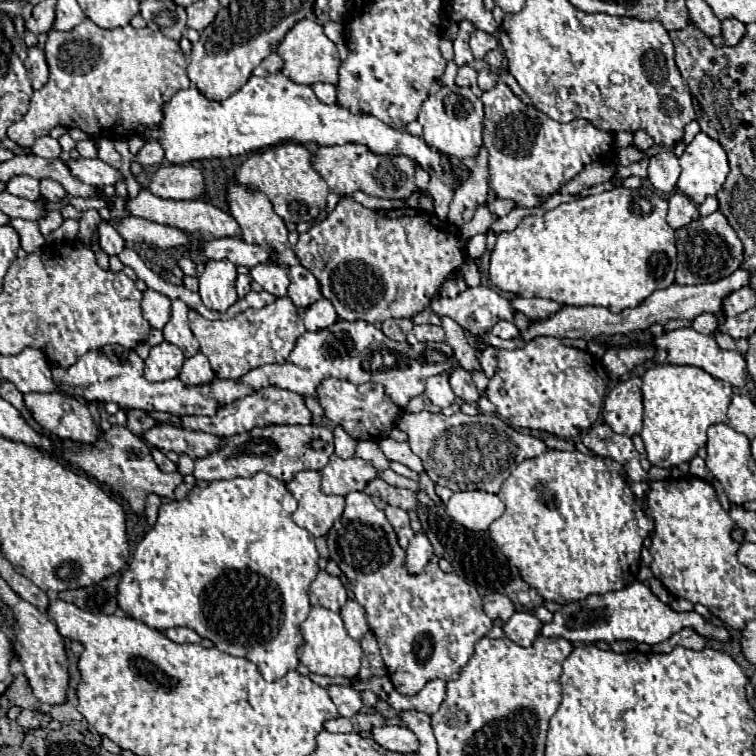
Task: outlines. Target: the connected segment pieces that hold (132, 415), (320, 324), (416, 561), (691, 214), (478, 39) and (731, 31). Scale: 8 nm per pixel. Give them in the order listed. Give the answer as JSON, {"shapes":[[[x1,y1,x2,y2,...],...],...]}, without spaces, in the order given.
{"shapes":[[[126,410,128,412,128,428,136,434,136,436,142,436,146,430,154,428,158,422,154,418,150,418,146,412,142,410]],[[318,300,316,304,308,306,306,308,306,316,304,316,304,326,306,330,310,332,316,332,316,330,322,330,322,328,328,328,330,324,334,324,338,320,336,316,336,310,334,306,328,302,328,300]],[[420,532,410,540,410,546,406,548,406,568,412,574,420,574,424,570,424,566,430,562,432,558,432,544,430,540]],[[678,192,668,198,668,204,670,204,670,208,668,208,666,222,674,230,678,230,678,228,690,224,692,220,698,220,700,218,696,204,692,204,686,196,680,196]],[[474,30,472,38,470,38,470,48,472,48,472,54,474,58,482,60,490,50,496,50,498,48,498,40,482,30]],[[734,18,722,22,722,38,726,46,736,46,742,40,744,32,746,32,746,26]]]}

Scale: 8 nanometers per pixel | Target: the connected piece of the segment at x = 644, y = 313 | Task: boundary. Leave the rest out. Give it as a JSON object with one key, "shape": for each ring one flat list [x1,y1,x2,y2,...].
{"shape":[[736,270,734,274,726,276,724,280,712,282,712,284,696,284,696,286,680,286,680,284,672,284,666,290,656,290,652,292,642,304,638,304,636,308,624,308,620,314,612,314,608,308,596,308,596,306,584,306,584,308,576,308,576,306,564,306,556,316,544,320,544,322,532,322,532,326,528,330,520,332,520,338,524,340,534,340,538,336,554,336,554,338,582,338,586,342,592,342,596,338,602,336,614,336,614,334,628,334,628,332,636,332,636,330,644,330,652,324,666,324,668,320,680,318,680,320,692,320,696,316,700,316,702,312,710,312,716,314,722,306,722,300,742,288,748,286,750,282,750,274,746,270]]}

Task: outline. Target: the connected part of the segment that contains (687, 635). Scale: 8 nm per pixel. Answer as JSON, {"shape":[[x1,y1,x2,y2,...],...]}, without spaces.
{"shape":[[684,628,684,630,680,630,678,632,678,636,680,636,680,646,684,646,684,648,690,648,690,650,702,650,704,646,706,646,706,640,702,638,702,636,698,636,694,630,690,630,690,628]]}

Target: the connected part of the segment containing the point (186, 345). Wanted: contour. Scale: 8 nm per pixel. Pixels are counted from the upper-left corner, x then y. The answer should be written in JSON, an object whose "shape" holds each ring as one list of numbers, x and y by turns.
{"shape":[[172,300,172,316,164,328,164,340,176,344,186,358,200,352,198,340,194,338,188,324,188,306,182,300]]}

